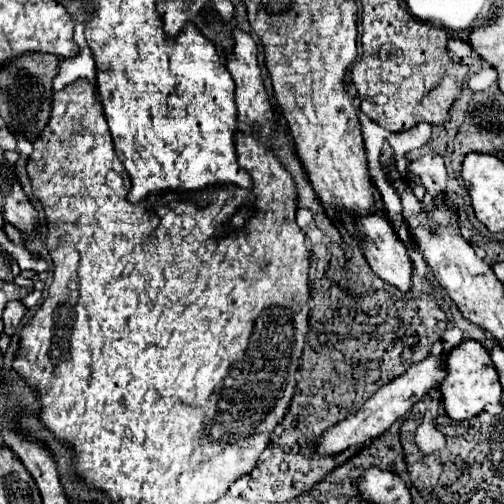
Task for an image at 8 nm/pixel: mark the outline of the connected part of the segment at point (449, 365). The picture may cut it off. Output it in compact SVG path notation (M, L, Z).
M464 340L458 344L452 352L446 354L446 378L438 384L438 390L442 394L442 404L446 414L454 422L464 422L478 412L484 410L486 404L498 404L502 396L502 386L498 382L498 372L490 360L490 354L486 348L476 340Z

